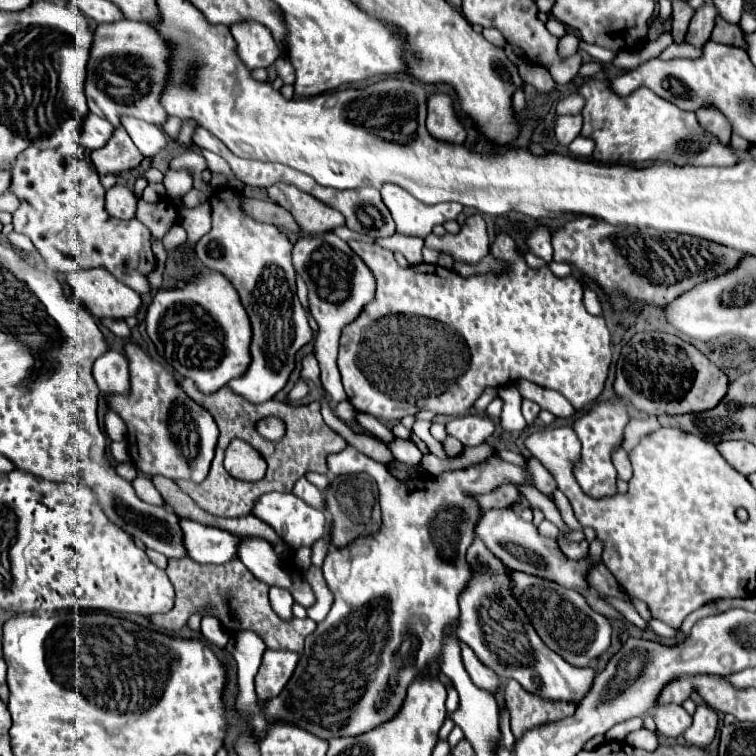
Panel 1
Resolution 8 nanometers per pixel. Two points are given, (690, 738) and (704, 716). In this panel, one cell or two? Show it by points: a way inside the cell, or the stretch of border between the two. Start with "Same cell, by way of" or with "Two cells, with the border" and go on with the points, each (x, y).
Same cell, by way of (698, 727)

